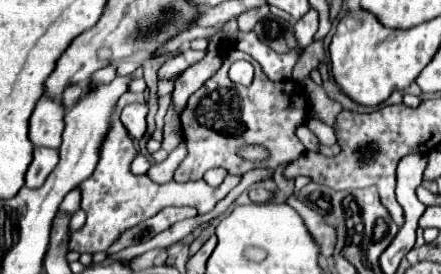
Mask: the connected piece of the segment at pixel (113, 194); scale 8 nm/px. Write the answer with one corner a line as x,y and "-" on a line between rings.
111,118
111,128
107,132
107,138
101,144
101,160
97,162
95,172
81,182
81,208
87,212
87,220
83,228
71,234
69,248
77,252
105,252
121,232
125,232
131,226
137,226
139,222
155,216
159,210
167,206
193,206
199,210
199,214
207,214
215,208
219,200
223,200
239,182
241,176
227,174
227,178
221,182
221,186
211,188
203,180
197,182
169,182
169,186
155,184
147,176
135,176
131,172
131,162
137,156
137,148
133,146
133,140
129,138
125,126
119,118

